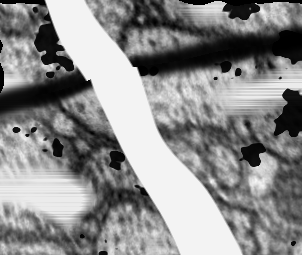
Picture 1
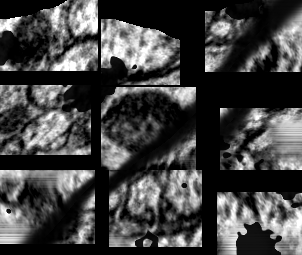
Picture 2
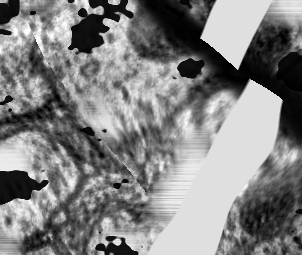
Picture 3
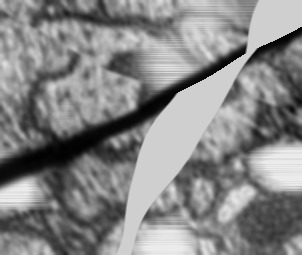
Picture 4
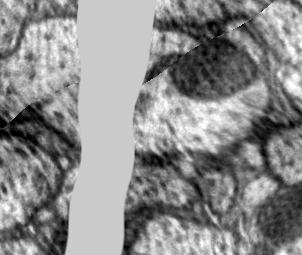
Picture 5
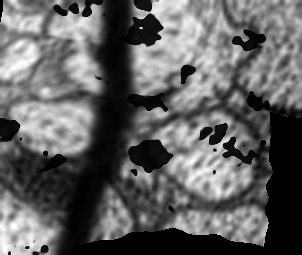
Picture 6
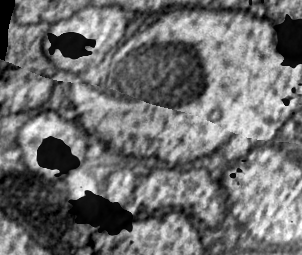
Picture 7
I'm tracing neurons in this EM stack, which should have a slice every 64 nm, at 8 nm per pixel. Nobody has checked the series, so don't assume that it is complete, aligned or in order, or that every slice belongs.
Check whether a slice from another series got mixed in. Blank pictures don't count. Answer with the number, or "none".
none

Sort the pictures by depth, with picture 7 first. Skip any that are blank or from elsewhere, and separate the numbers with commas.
7, 4, 1, 5, 3, 2, 6

